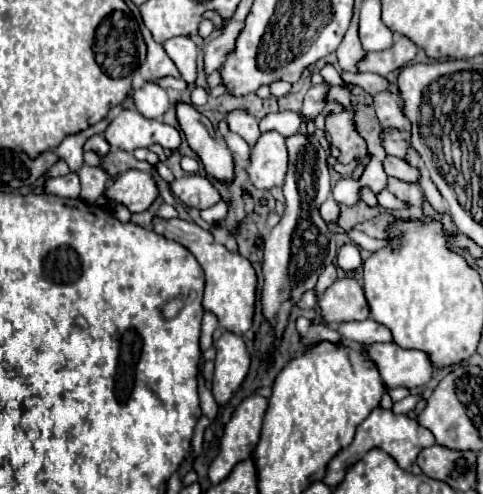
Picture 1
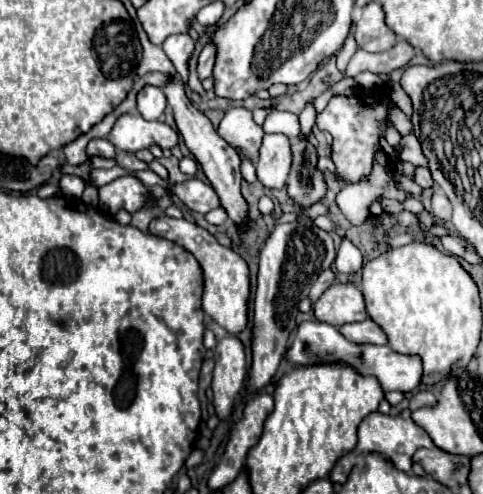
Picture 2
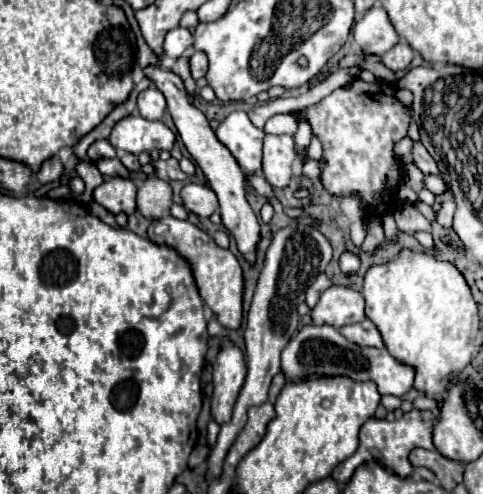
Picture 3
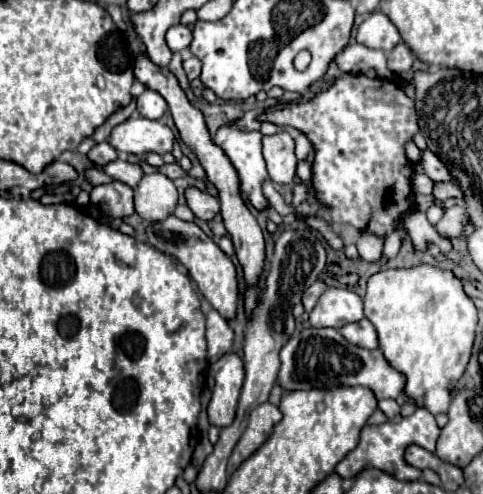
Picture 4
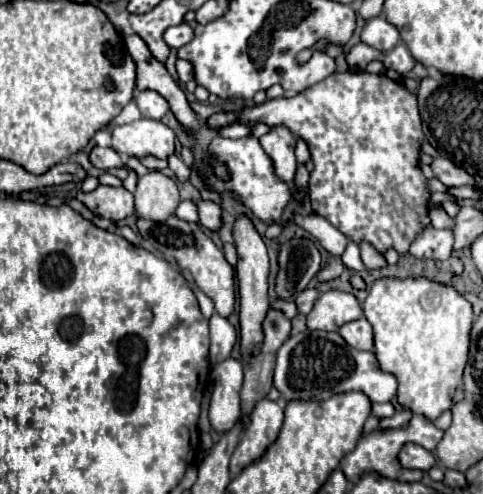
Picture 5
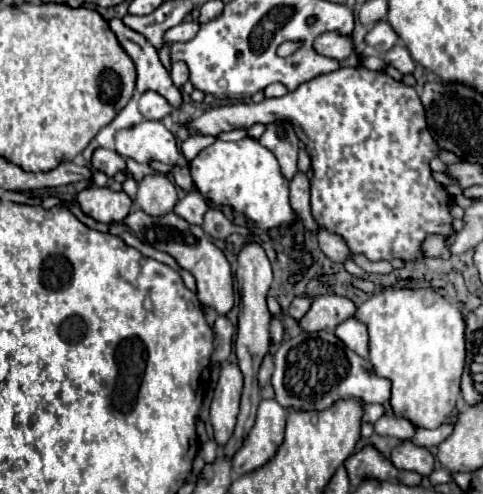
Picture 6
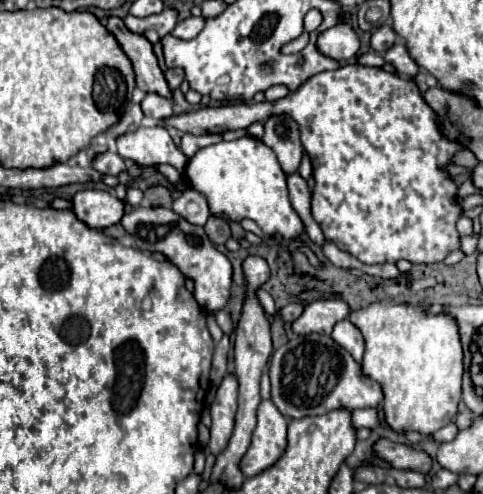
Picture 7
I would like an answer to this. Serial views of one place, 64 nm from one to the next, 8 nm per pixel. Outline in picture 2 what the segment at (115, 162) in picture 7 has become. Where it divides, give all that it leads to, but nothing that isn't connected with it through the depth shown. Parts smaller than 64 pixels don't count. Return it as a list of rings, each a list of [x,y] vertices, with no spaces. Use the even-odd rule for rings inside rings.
[[[94,138],[88,142],[86,152],[90,156],[102,156],[102,158],[114,158],[114,146],[106,138]]]

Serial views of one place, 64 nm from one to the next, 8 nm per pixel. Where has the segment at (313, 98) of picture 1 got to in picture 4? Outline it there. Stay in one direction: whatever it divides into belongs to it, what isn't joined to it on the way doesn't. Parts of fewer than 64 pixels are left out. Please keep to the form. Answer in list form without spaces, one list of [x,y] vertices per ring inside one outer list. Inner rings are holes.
[[[298,132],[296,134],[296,158],[304,160],[310,150],[312,150],[312,144],[310,144],[308,136],[304,136],[304,132]]]

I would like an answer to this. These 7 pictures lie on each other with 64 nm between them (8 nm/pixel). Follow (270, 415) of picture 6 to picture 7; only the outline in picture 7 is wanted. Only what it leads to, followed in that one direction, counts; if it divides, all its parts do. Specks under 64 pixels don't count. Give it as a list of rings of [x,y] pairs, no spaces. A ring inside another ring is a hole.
[[[262,400],[258,406],[258,426],[252,434],[252,444],[238,464],[246,478],[270,468],[282,456],[286,448],[286,426],[288,418],[276,408],[276,404],[272,404],[272,400]]]

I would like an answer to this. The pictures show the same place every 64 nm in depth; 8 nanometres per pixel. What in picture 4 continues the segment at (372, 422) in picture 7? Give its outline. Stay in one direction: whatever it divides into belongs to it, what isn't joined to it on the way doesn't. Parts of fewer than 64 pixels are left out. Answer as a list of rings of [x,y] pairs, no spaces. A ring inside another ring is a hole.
[[[388,398],[388,400],[380,400],[378,402],[378,408],[392,420],[398,412],[400,412],[400,406],[398,406],[398,402],[396,400],[392,400],[392,398]]]

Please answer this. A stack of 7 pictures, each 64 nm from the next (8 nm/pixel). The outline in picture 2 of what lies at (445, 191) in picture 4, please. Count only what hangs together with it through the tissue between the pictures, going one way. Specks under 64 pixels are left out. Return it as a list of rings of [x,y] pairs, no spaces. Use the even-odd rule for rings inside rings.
[[[416,166],[414,168],[414,182],[422,188],[432,188],[434,182],[432,182],[432,176],[430,176],[430,170],[426,166]]]

